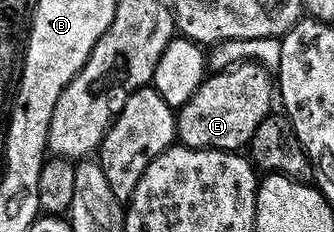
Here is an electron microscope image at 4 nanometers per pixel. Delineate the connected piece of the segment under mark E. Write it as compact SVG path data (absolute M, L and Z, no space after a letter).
M240 61L235 65L217 70L216 75L209 74L203 82L198 85L196 92L175 112L176 116L176 138L185 147L194 149L214 149L215 151L239 152L247 148L254 137L254 129L262 125L264 118L273 110L274 103L274 79L268 76L269 68L257 65L252 61Z

